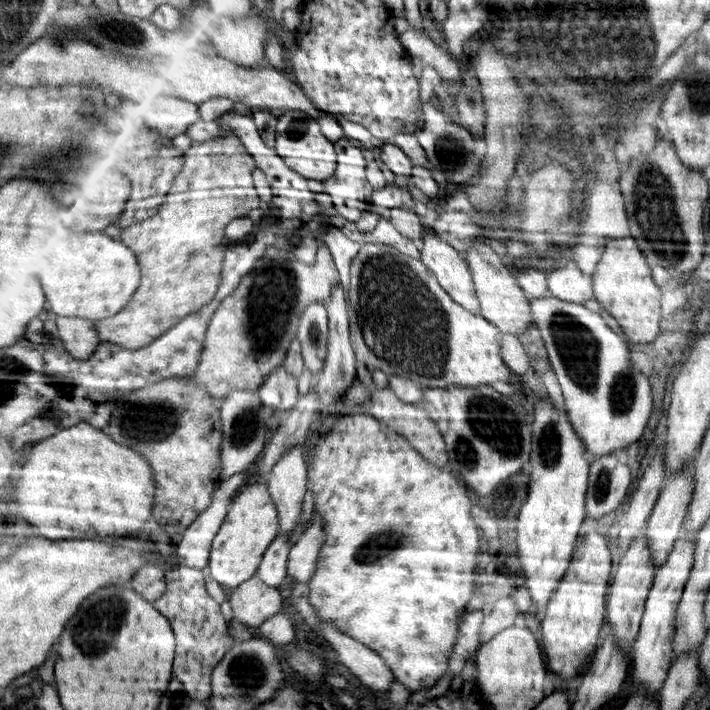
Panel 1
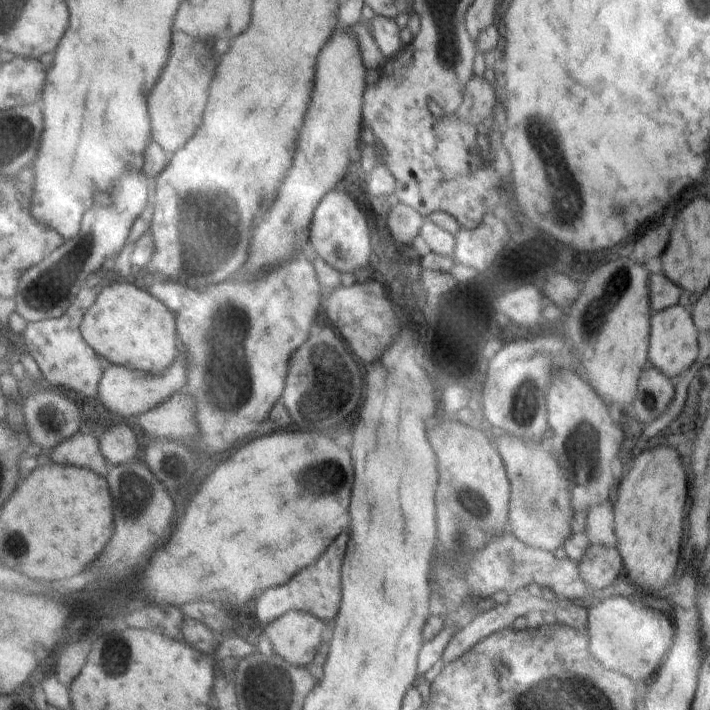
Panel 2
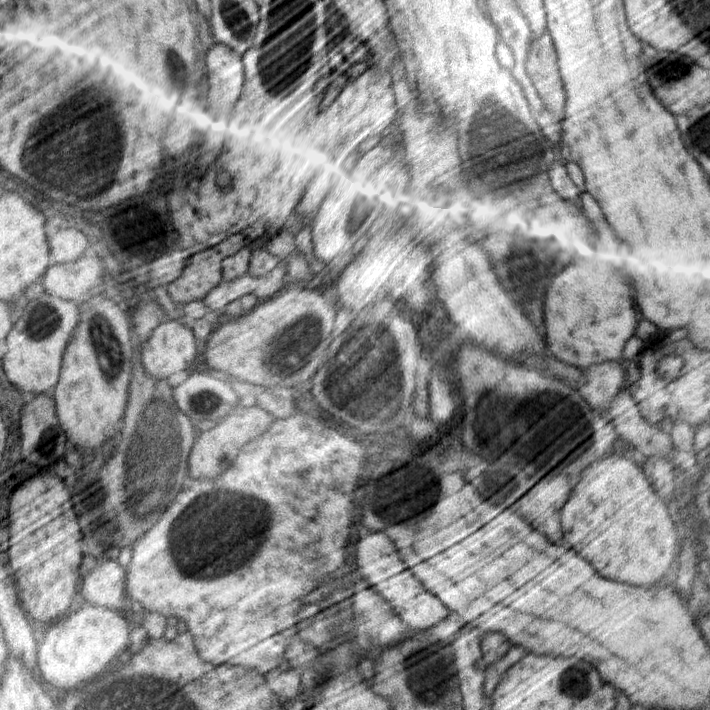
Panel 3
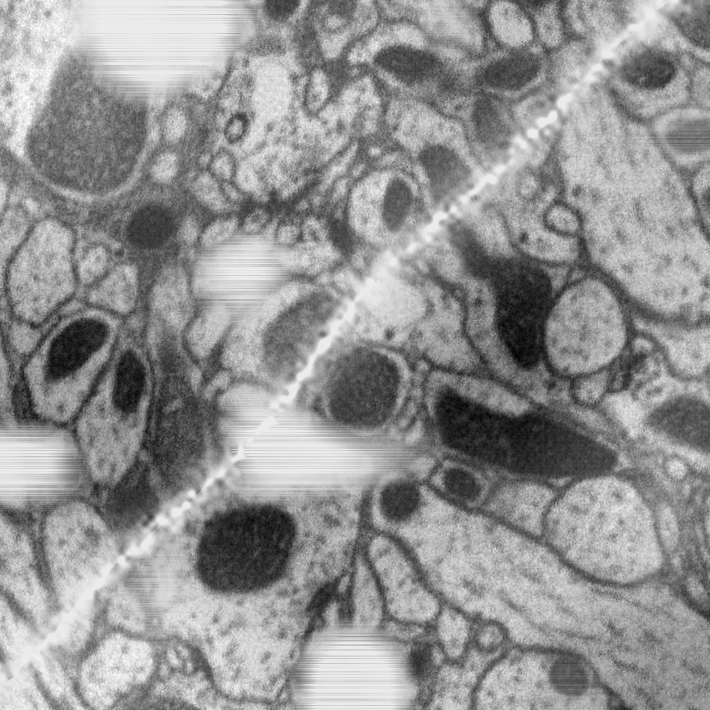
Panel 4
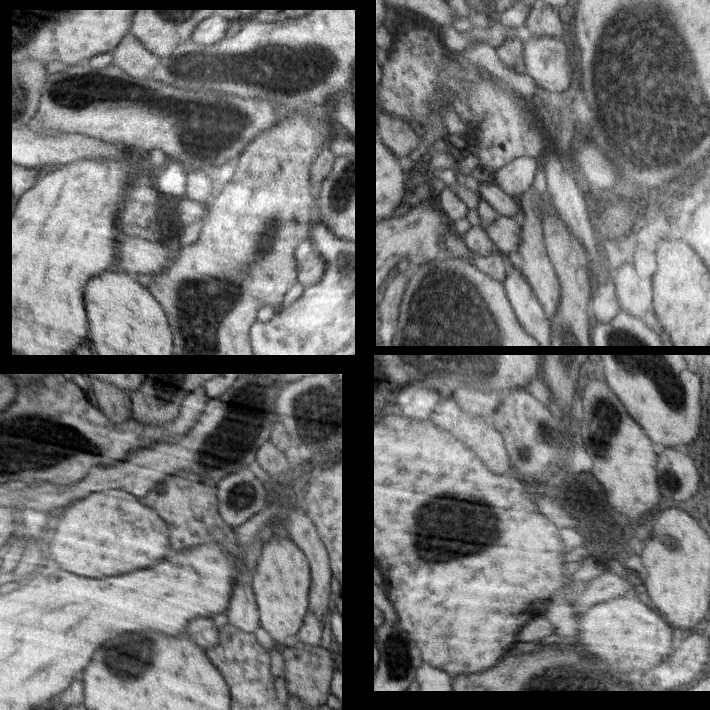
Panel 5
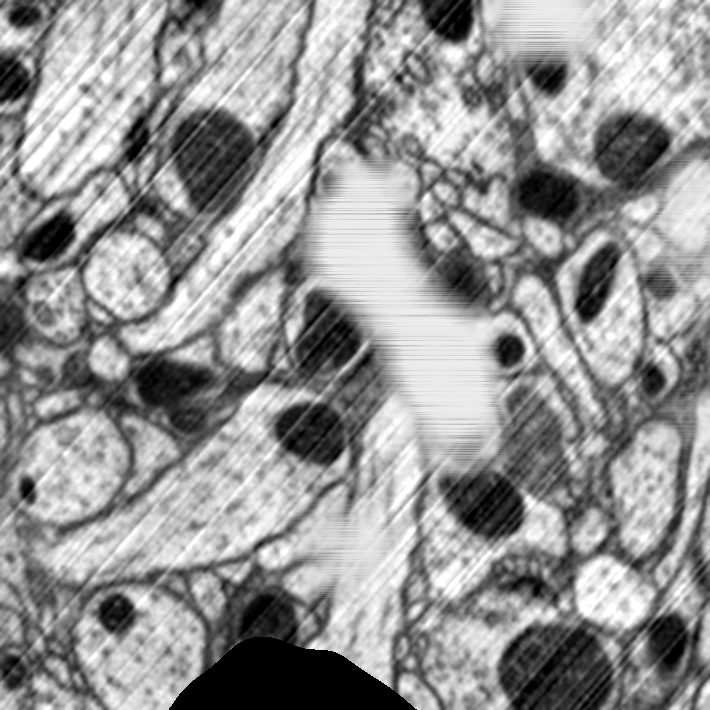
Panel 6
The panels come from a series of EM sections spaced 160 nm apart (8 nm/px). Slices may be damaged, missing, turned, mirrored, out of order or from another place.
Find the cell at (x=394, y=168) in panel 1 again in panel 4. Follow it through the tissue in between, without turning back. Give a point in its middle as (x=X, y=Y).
(x=220, y=229)

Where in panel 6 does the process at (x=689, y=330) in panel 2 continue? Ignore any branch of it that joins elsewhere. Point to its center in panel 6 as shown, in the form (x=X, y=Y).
(x=671, y=307)

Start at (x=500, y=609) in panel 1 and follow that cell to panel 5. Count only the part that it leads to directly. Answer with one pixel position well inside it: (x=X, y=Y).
(x=610, y=587)

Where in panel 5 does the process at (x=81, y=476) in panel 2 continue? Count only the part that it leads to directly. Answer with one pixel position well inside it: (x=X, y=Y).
(x=107, y=533)

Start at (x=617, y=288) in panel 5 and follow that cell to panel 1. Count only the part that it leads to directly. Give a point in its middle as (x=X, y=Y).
(x=571, y=285)

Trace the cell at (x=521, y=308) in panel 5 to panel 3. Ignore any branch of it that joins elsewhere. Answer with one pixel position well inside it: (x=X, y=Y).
(x=174, y=345)

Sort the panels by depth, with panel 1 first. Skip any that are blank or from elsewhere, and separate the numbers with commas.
1, 5, 4, 3, 6, 2

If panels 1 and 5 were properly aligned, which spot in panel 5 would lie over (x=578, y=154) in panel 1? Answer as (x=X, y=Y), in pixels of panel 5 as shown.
(x=637, y=181)

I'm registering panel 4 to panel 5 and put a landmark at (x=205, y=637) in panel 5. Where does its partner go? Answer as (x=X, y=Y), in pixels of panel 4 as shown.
(x=488, y=637)

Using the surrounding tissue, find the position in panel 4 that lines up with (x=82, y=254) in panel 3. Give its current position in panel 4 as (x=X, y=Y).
(x=103, y=264)

